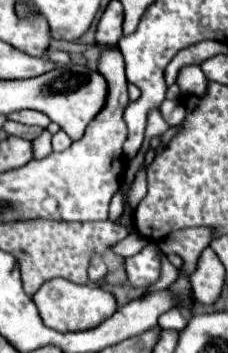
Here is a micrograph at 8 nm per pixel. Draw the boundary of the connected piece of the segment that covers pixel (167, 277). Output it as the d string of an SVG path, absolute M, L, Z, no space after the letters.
M162 257L162 277L153 284L153 287L149 287L145 294L155 291L164 291L170 283L176 281L176 277L178 277L178 269L176 269L176 267L174 267L166 257Z

